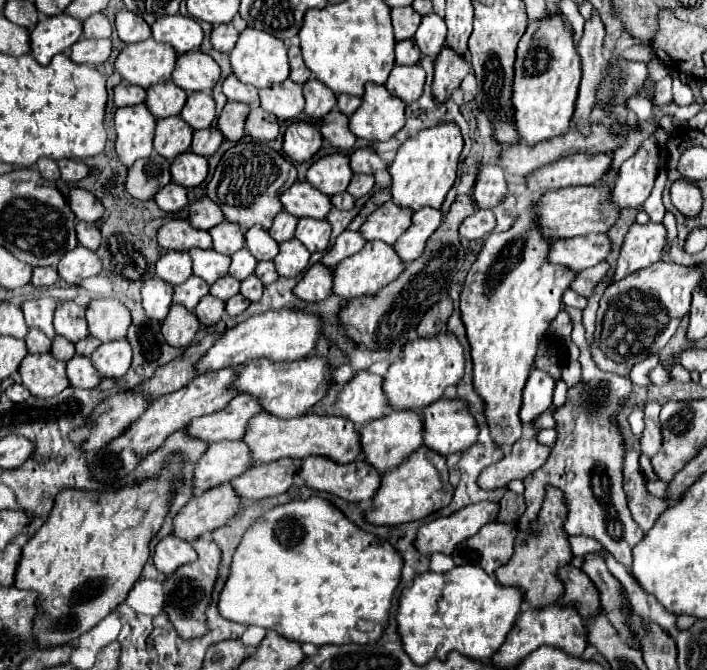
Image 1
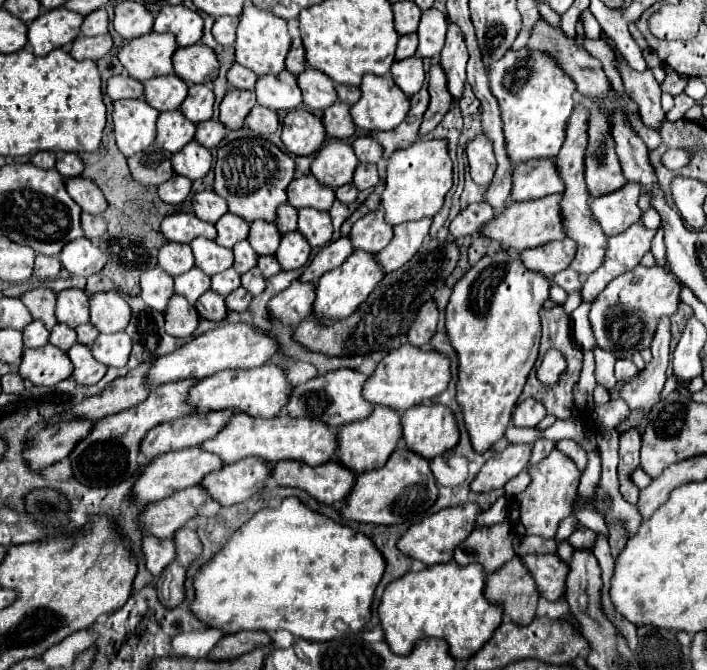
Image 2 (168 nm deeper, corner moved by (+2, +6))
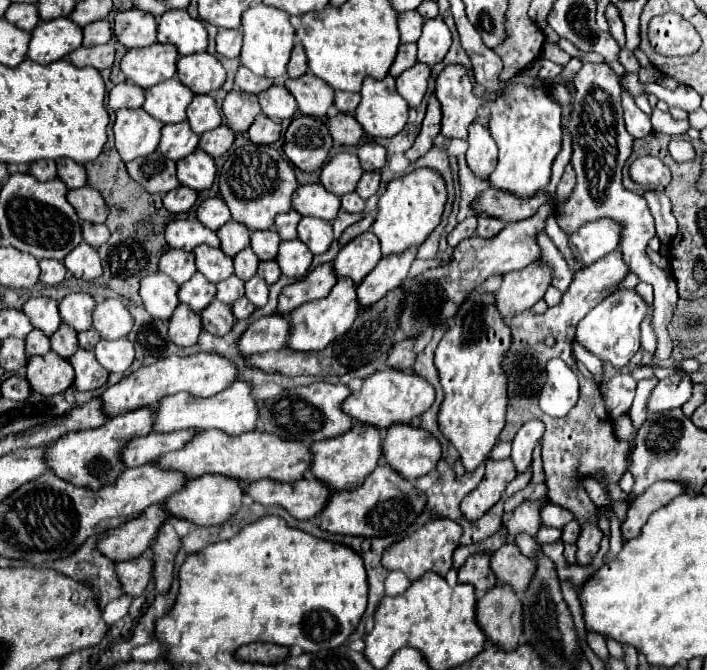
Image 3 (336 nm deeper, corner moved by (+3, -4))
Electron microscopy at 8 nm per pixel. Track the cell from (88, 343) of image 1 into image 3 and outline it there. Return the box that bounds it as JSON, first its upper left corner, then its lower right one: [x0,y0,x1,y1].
[79,328,101,350]

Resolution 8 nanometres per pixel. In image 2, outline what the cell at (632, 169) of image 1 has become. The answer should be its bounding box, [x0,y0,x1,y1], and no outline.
[590,182,642,236]

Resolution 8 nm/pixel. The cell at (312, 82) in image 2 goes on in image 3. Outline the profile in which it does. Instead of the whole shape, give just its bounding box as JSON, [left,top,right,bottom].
[285,72,333,116]

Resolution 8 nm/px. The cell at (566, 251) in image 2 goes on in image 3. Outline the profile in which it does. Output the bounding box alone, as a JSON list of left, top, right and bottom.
[495,262,551,318]

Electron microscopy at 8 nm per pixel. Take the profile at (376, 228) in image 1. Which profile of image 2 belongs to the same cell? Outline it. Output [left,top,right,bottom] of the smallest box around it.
[350,208,392,254]

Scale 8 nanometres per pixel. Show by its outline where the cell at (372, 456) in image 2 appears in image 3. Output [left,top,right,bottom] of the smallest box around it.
[309,422,381,490]

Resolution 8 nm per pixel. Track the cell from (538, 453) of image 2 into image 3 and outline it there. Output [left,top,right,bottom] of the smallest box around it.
[505,470,531,496]

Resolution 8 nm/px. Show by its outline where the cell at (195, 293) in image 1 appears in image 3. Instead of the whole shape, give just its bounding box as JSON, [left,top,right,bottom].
[179,272,215,312]

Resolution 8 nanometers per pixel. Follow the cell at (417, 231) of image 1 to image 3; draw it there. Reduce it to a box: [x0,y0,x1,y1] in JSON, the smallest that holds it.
[357,248,417,310]

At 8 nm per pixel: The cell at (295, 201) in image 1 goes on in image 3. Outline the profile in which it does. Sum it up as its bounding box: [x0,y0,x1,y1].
[293,184,341,220]

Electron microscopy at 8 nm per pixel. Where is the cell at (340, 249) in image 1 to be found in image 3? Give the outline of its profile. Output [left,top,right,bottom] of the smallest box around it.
[275,262,337,316]

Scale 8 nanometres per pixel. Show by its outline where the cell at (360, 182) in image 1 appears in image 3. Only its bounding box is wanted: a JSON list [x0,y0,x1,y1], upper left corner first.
[355,172,381,200]

